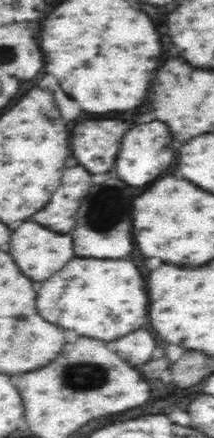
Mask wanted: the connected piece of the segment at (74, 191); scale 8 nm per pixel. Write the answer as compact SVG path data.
M77 165L63 173L61 187L53 193L49 205L35 213L31 221L41 223L57 233L69 233L75 227L75 213L81 207L81 199L91 191L91 173Z

